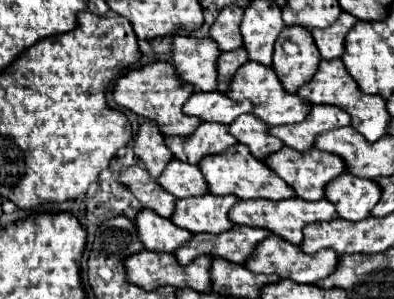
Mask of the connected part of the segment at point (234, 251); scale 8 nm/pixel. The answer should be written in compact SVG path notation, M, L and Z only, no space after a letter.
M235 224L231 230L221 232L217 236L209 236L209 234L193 236L193 240L181 246L175 252L175 256L181 264L189 264L191 260L203 254L221 256L237 264L243 264L253 254L253 250L259 246L259 242L265 240L269 234L271 232L263 228L249 228L249 226Z

